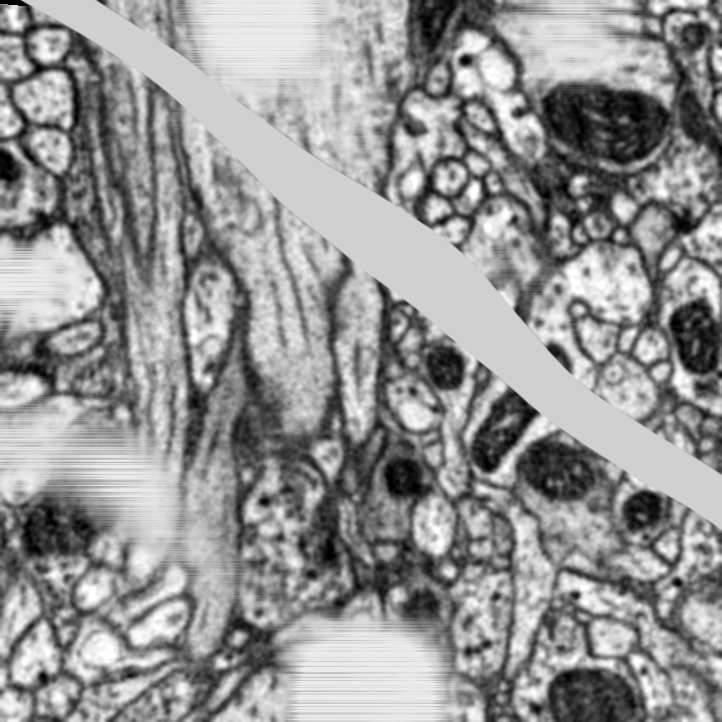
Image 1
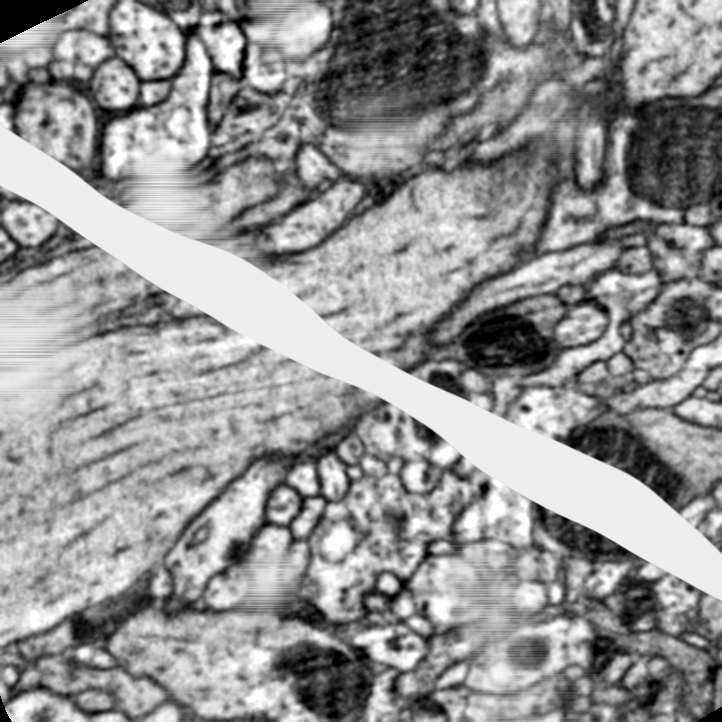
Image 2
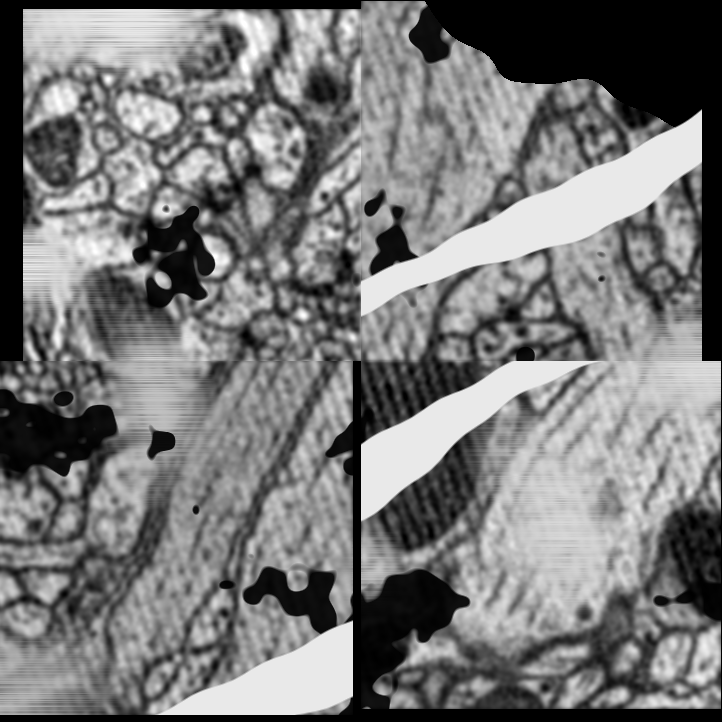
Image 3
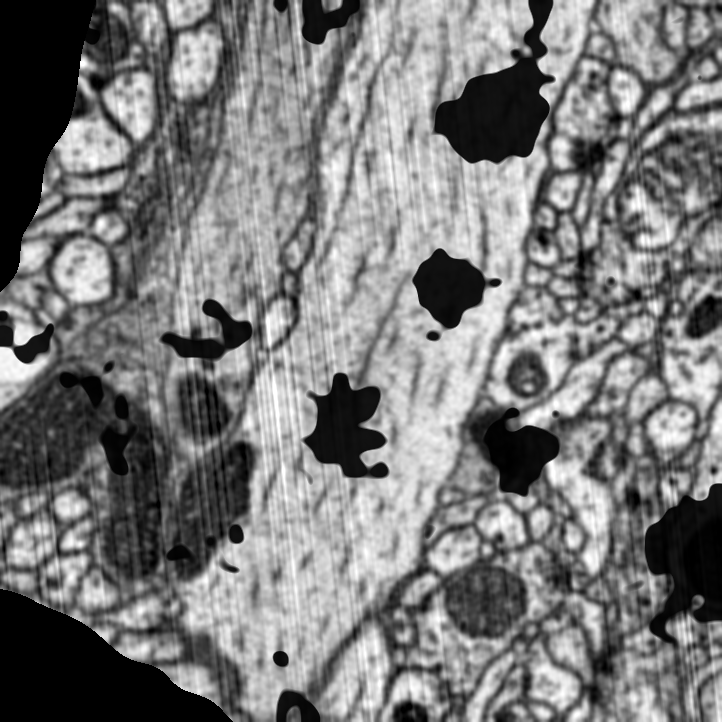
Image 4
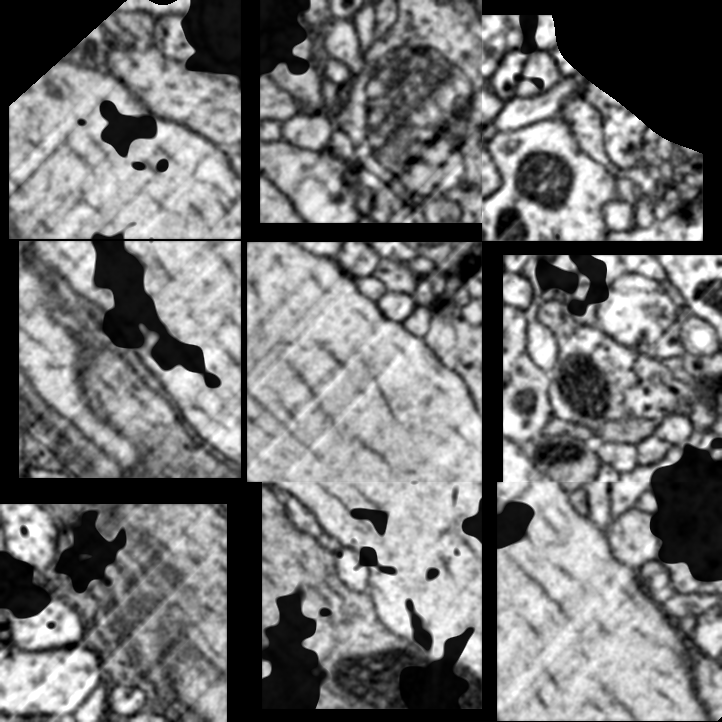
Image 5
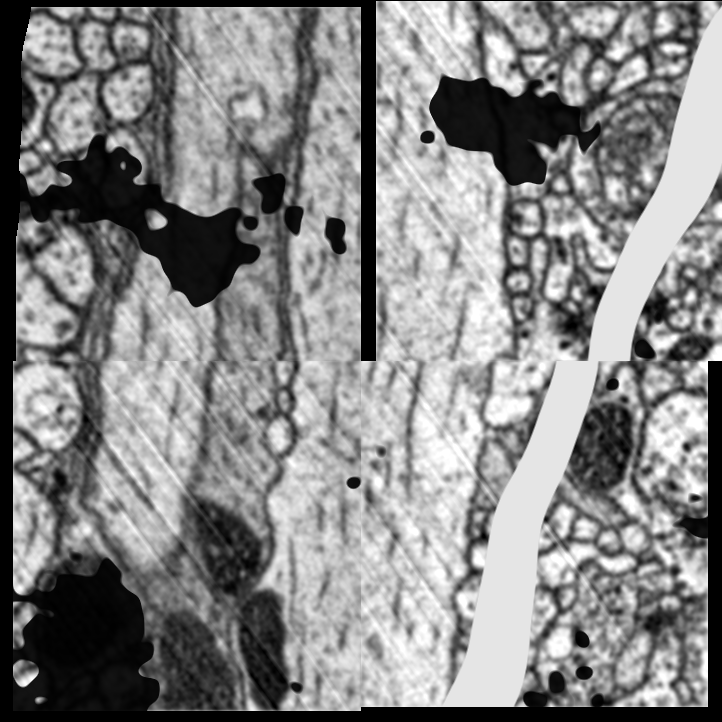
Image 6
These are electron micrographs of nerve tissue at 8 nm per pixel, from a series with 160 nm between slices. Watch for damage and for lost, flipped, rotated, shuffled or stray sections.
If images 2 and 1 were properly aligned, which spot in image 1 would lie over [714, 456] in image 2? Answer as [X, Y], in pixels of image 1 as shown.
[623, 569]

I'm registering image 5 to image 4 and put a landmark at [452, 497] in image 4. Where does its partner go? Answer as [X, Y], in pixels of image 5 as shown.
[578, 506]

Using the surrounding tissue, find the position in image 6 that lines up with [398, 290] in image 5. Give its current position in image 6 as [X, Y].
[533, 270]

